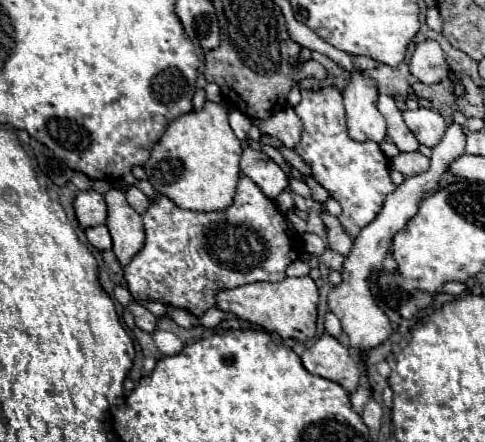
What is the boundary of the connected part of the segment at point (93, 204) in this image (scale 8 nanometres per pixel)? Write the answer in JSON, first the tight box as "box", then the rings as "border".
{"box":[75,189,107,229],"border":[[[93,189],[81,191],[75,199],[75,215],[83,229],[103,225],[107,219],[107,205],[103,195],[99,195]]]}

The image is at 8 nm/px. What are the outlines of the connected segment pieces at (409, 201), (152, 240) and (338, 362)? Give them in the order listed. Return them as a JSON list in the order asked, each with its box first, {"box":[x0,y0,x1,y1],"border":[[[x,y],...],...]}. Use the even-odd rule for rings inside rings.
[{"box":[329,123,465,351],"border":[[[451,123],[449,129],[445,131],[443,139],[439,141],[439,145],[433,147],[429,169],[425,173],[407,177],[401,185],[397,185],[397,189],[391,195],[387,195],[387,199],[385,199],[381,211],[377,213],[377,217],[367,227],[363,227],[361,233],[353,239],[351,253],[345,257],[343,271],[341,271],[343,281],[341,281],[341,285],[331,287],[331,291],[329,291],[329,309],[341,319],[343,331],[349,335],[351,347],[355,351],[377,347],[379,343],[383,343],[391,335],[389,319],[385,317],[385,313],[377,307],[377,303],[371,297],[369,279],[371,279],[373,271],[381,271],[383,269],[381,263],[383,263],[383,257],[389,251],[393,235],[399,233],[399,229],[403,229],[405,223],[417,213],[419,201],[425,197],[427,191],[433,191],[437,187],[439,177],[447,171],[447,165],[453,159],[457,159],[459,155],[463,155],[463,153],[465,153],[465,131],[463,131],[461,125]]]},{"box":[125,175,297,315],"border":[[[247,175],[239,179],[235,199],[223,211],[213,211],[213,213],[187,211],[173,205],[171,199],[159,195],[157,203],[149,207],[147,213],[143,215],[143,225],[147,233],[145,247],[125,267],[125,279],[131,295],[137,301],[143,297],[157,299],[161,303],[187,309],[195,315],[215,305],[215,293],[219,289],[231,289],[255,281],[283,281],[287,265],[297,259],[297,257],[289,257],[295,243],[289,233],[285,215],[279,213],[275,201],[269,199],[259,189],[259,185],[255,185],[255,181],[251,181]]]},{"box":[303,333,361,393],"border":[[[323,333],[303,351],[303,367],[313,375],[339,383],[349,393],[355,391],[361,381],[361,365],[351,349],[343,347],[329,333]]]}]

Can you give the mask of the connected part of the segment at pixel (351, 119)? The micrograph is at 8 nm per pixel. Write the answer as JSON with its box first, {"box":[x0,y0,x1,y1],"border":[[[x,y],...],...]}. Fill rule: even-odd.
{"box":[343,75,387,141],"border":[[[353,75],[343,91],[349,137],[363,141],[383,141],[387,137],[387,121],[375,107],[375,83],[363,75]]]}

